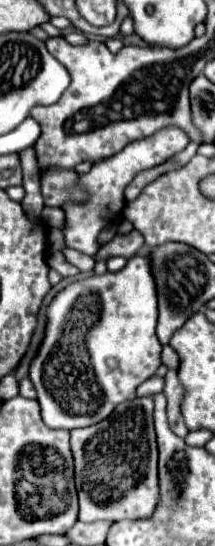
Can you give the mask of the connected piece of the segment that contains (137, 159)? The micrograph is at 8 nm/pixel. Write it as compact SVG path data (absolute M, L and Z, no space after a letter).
M164 127L162 131L150 135L150 139L138 139L134 143L128 143L118 155L104 159L102 163L94 163L90 173L80 175L82 187L86 187L88 193L90 193L88 201L82 203L82 205L68 203L68 207L64 207L64 211L66 211L66 229L64 229L66 245L70 249L80 251L80 253L96 255L96 251L100 249L98 247L98 233L110 221L116 221L118 215L122 215L122 209L126 205L126 199L124 199L126 185L140 171L156 167L156 165L164 163L166 159L170 159L172 155L176 155L178 151L182 151L186 147L186 143L190 143L190 137L180 127Z

